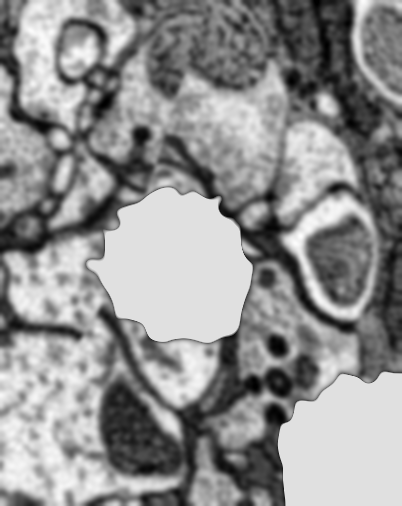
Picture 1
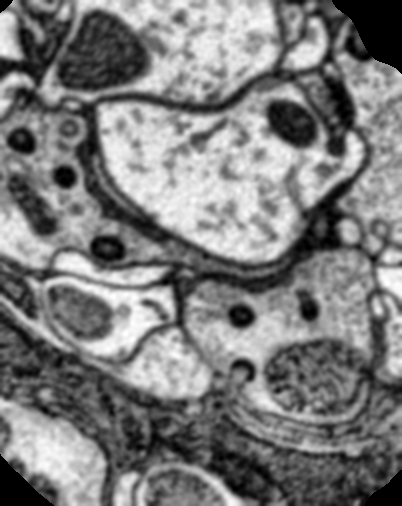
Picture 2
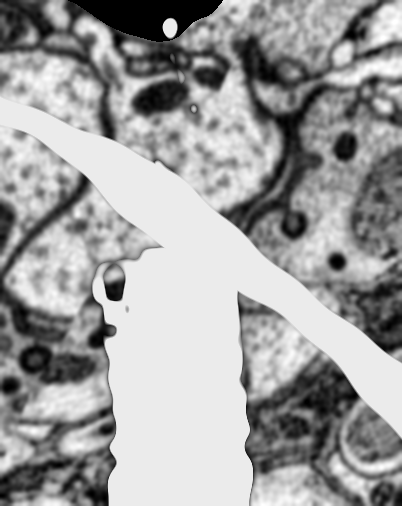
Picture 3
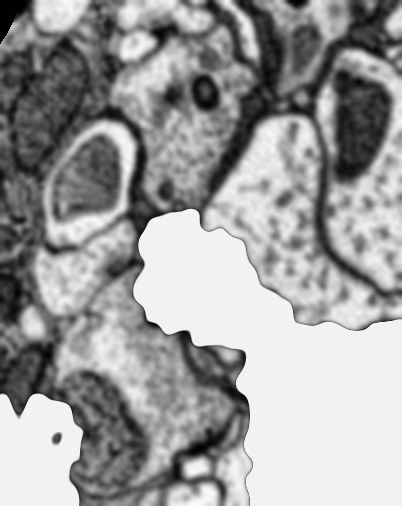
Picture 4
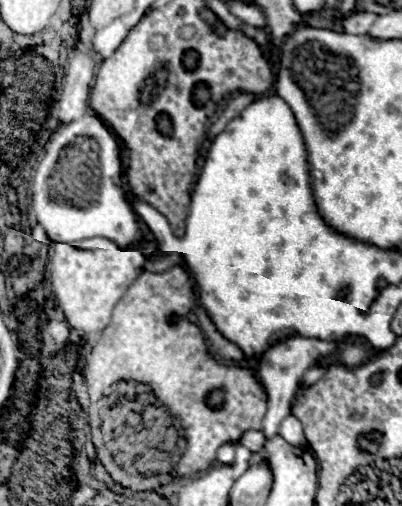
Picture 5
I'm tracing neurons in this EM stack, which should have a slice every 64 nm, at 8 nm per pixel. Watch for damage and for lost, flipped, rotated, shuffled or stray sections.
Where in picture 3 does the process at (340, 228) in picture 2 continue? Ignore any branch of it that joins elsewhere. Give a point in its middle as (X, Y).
(287, 71)

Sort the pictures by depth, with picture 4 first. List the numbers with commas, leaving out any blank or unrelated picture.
4, 1, 5, 3, 2

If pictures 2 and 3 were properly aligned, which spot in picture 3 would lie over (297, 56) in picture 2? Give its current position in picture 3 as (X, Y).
(100, 63)

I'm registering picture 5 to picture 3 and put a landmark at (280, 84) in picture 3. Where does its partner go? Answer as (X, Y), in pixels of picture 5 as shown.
(298, 365)

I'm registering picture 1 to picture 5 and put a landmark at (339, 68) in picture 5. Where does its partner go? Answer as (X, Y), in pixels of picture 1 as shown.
(135, 462)

